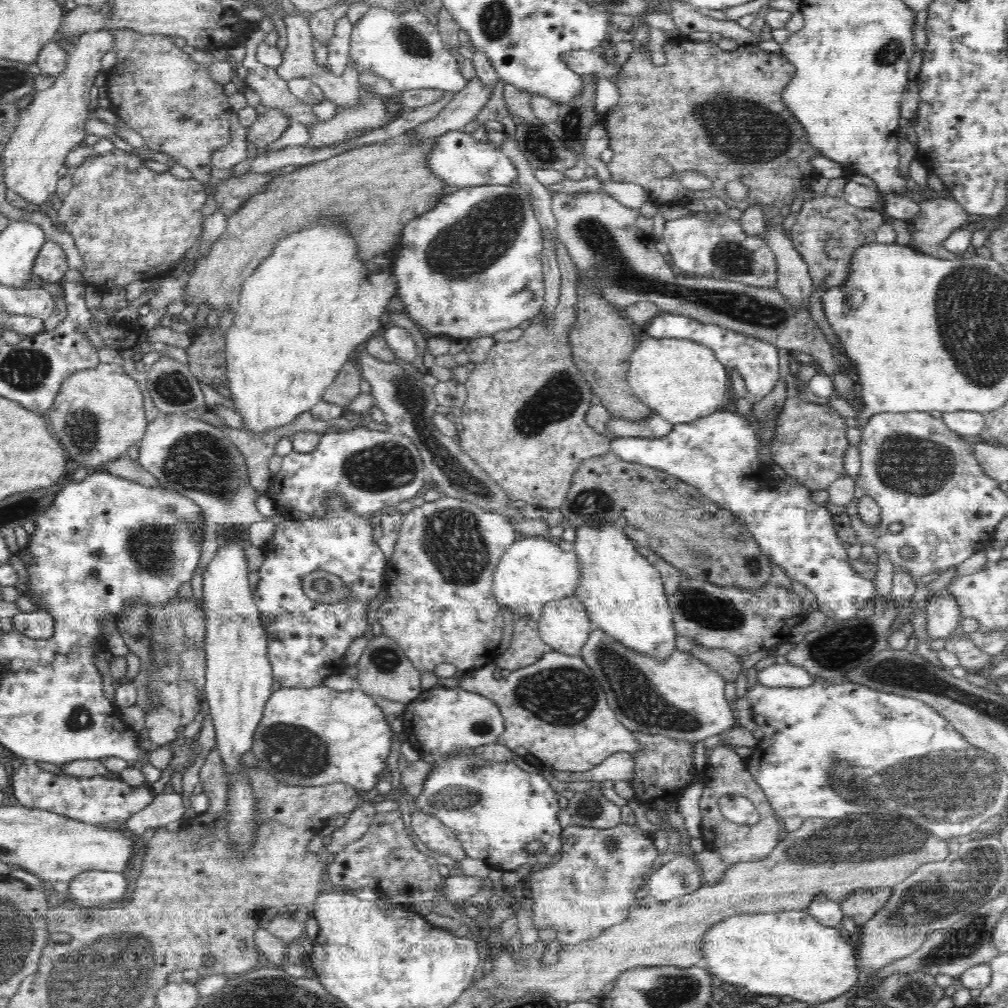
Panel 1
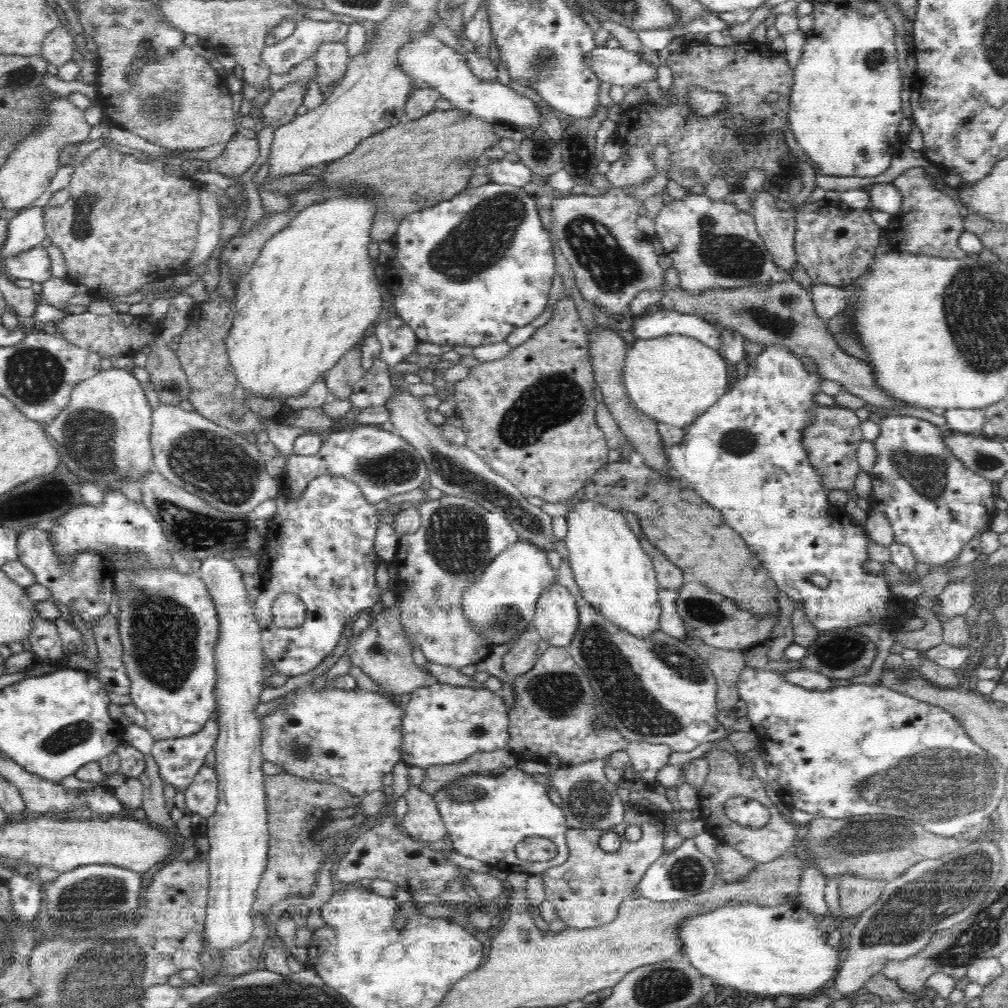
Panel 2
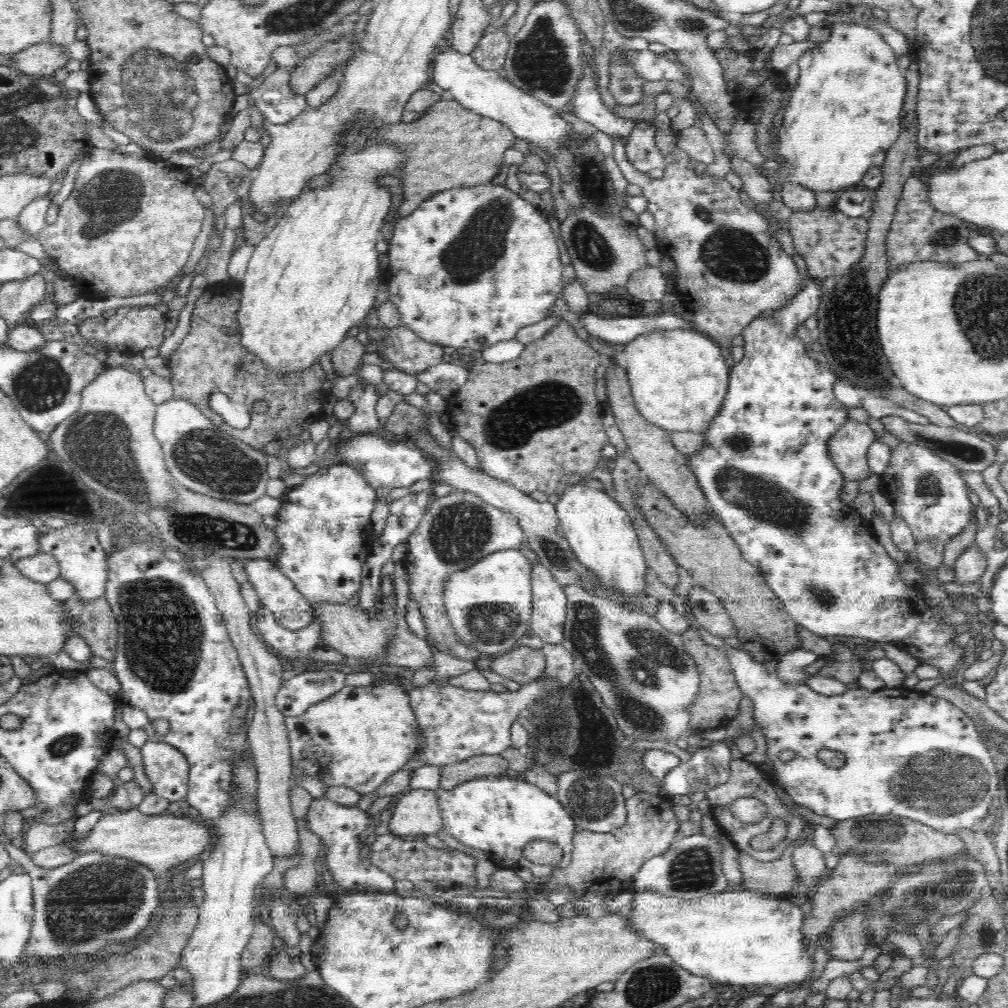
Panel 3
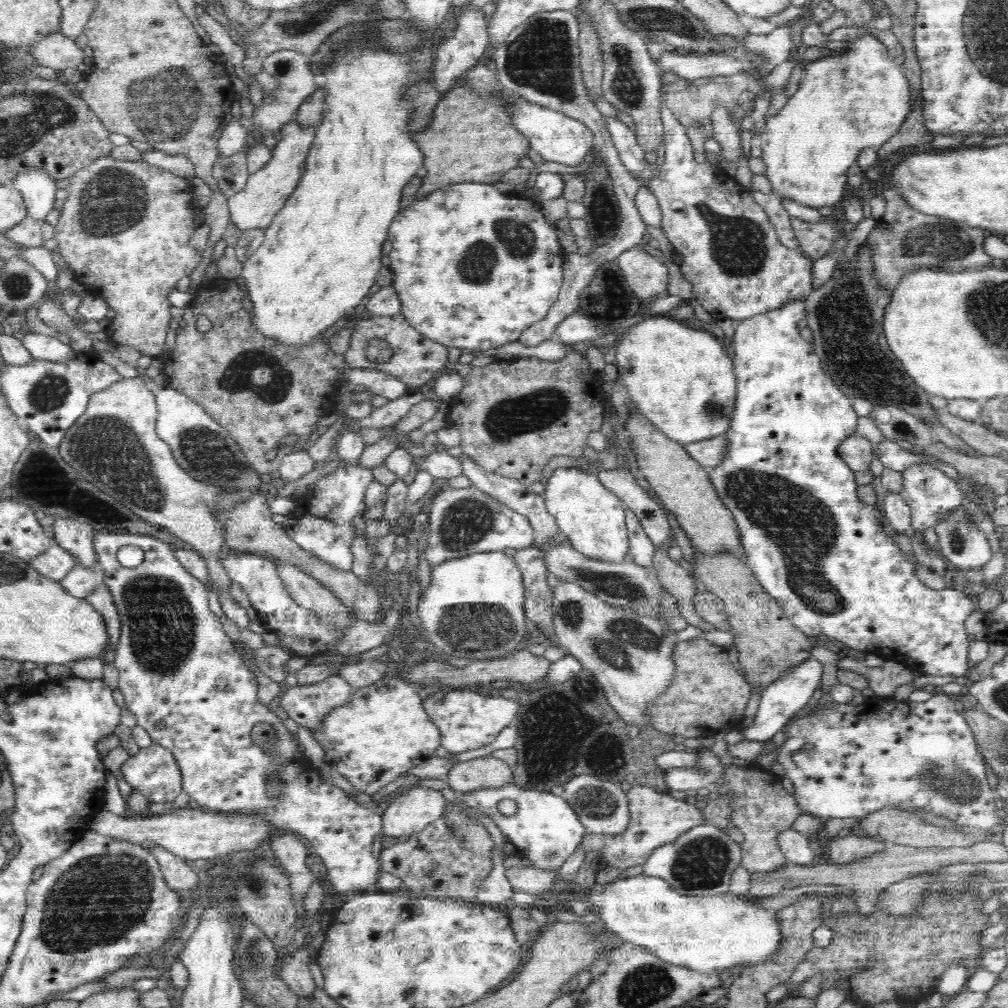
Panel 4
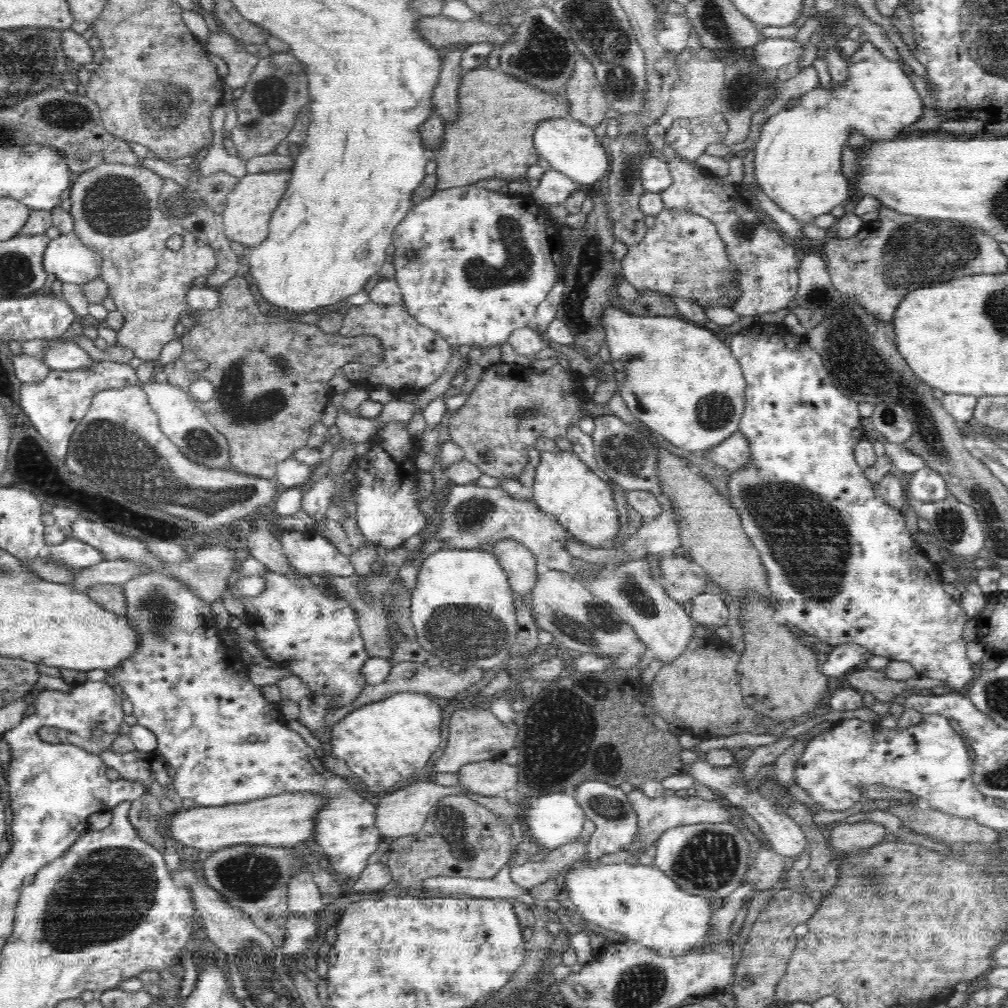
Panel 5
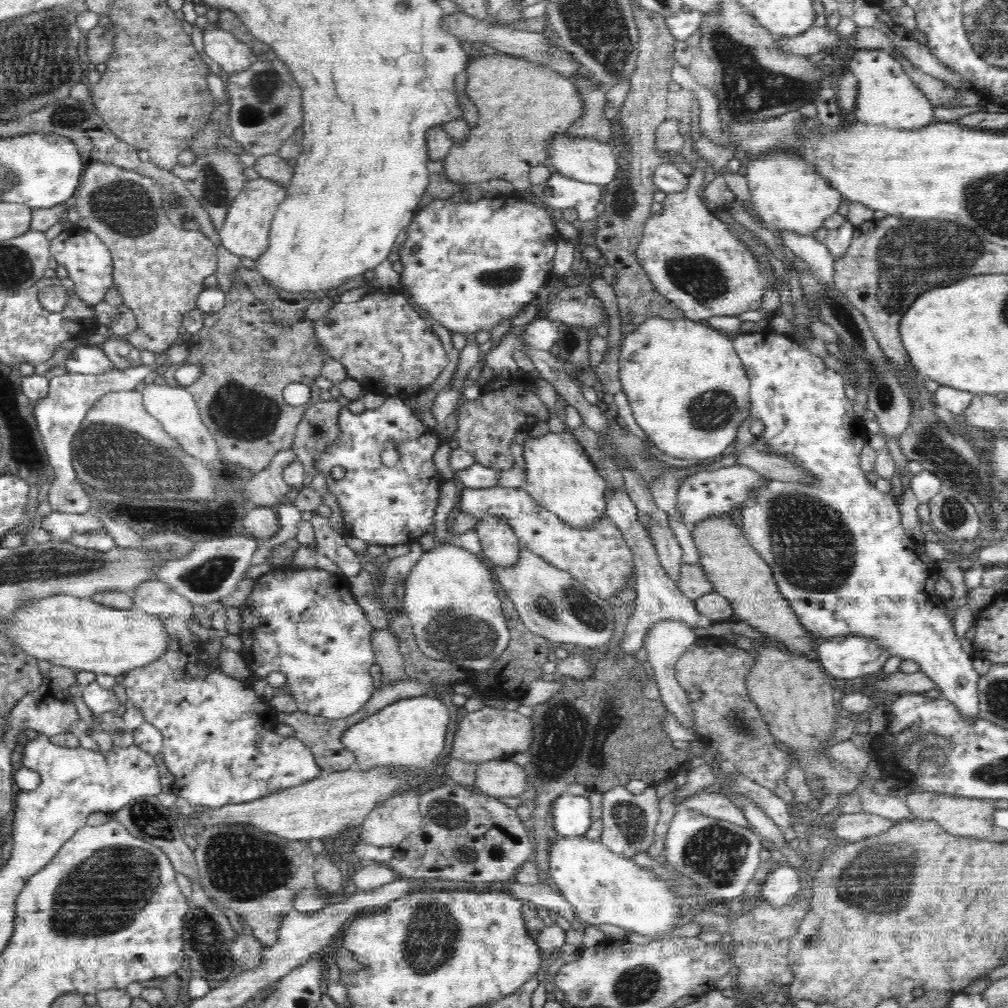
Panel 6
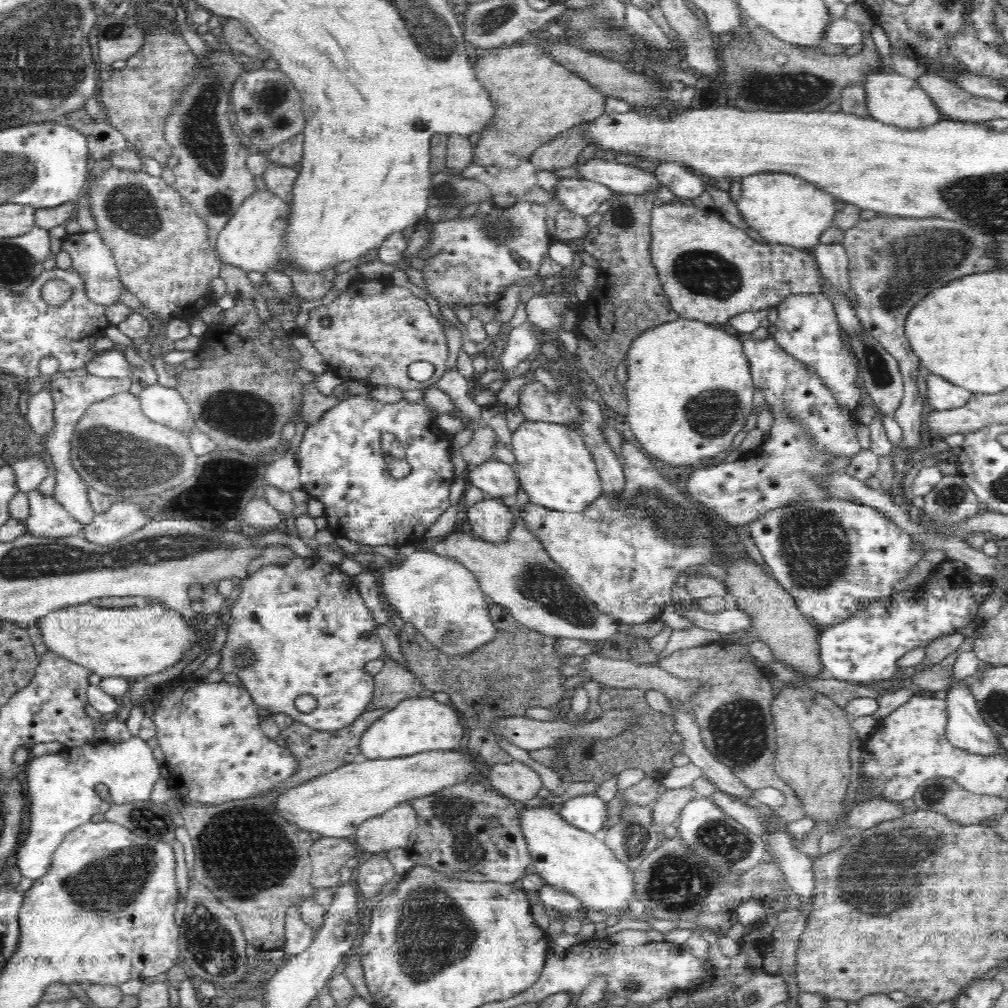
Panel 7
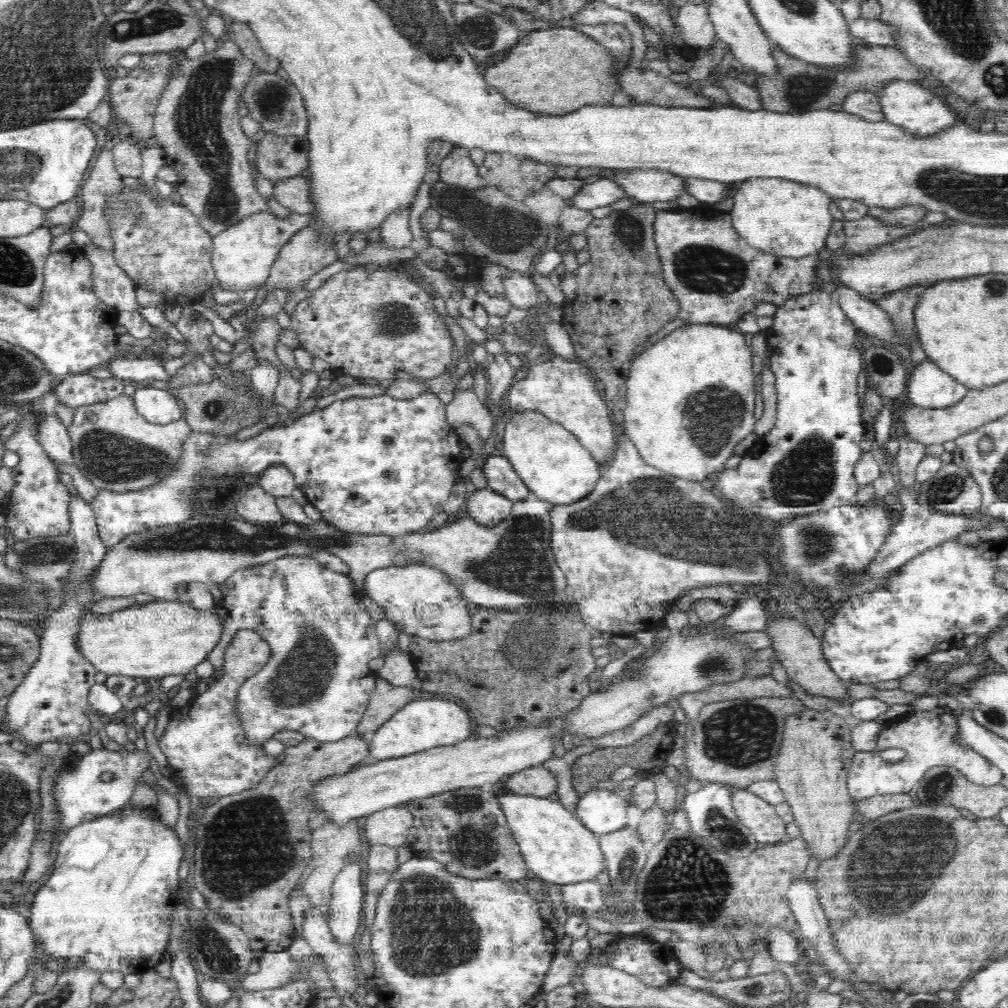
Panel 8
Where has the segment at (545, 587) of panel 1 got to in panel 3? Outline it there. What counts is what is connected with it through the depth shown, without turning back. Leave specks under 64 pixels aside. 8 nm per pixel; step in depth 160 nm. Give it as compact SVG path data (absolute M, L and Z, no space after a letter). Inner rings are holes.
M519 547L499 550L474 566L452 574L444 592L446 613L460 643L472 645L482 656L498 656L526 636L531 618L532 563Z

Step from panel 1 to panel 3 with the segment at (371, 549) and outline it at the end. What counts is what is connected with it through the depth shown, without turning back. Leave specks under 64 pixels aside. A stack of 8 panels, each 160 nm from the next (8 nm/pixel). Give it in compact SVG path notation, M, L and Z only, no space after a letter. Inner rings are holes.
M334 465L330 467L320 466L320 470L315 474L309 476L307 480L304 480L300 486L294 486L288 493L286 493L281 498L282 508L278 510L276 517L273 522L276 525L275 533L277 536L277 541L282 545L282 550L277 558L274 560L277 569L287 576L291 582L296 586L298 592L300 592L304 599L308 603L318 604L318 603L332 603L332 604L356 604L359 591L361 590L362 579L362 568L367 562L368 554L370 554L370 537L371 537L371 517L374 508L376 507L376 489L372 489L364 477L358 473L355 469L346 465ZM260 604L253 614L254 634L265 643L267 648L278 657L294 662L299 668L300 662L310 659L310 652L323 648L322 625L315 616L310 625L302 630L291 631L278 626L274 613Z

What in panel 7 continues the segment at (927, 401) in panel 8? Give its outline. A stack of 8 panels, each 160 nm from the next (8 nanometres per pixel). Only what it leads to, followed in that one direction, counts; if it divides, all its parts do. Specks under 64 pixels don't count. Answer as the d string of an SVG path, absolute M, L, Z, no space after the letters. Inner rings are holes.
M884 215L884 217L874 216L868 220L860 219L852 228L844 231L842 242L848 255L848 282L855 296L854 309L857 317L863 328L898 361L904 381L904 392L902 402L894 412L893 418L902 429L902 443L906 447L916 447L922 444L920 428L922 428L922 412L924 412L924 399L920 397L918 391L918 372L920 372L918 366L921 362L905 337L905 320L916 304L936 288L946 286L948 282L970 274L1000 269L1000 263L993 252L997 241L992 236L978 233L955 220L950 221L940 217L910 218ZM888 266L892 266L892 274L885 272L886 280L878 282L876 274L882 276L884 270L888 270ZM931 374L926 379L927 401L933 409L952 410L964 406L973 395L969 390L952 384L949 380Z

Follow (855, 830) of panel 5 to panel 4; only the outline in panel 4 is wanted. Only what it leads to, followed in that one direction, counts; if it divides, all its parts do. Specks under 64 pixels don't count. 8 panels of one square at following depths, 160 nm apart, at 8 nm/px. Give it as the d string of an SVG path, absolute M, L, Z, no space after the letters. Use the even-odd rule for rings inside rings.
M836 836L828 843L830 848L829 862L846 864L876 852L884 850L885 843L875 838L860 838L860 836Z

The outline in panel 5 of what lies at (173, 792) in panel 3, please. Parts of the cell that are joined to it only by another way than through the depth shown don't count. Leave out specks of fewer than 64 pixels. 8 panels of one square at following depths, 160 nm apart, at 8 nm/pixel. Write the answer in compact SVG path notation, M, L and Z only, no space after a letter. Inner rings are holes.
M108 749L102 750L100 757L107 768L114 768L121 778L137 782L145 788L158 782L165 794L168 786L173 785L170 763L157 750L144 752L134 749L132 752L118 753Z

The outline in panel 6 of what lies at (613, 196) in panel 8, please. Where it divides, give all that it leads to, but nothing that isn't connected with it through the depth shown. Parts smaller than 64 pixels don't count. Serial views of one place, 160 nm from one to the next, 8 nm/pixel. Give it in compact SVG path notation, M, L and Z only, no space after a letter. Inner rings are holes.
M553 173L544 183L543 200L552 209L574 208L578 219L588 221L598 216L602 185L588 184L560 173Z

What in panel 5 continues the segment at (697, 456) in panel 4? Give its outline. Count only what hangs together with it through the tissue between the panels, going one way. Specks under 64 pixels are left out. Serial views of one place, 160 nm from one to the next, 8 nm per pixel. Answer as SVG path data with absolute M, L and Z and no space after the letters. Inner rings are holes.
M736 431L732 436L724 439L718 446L706 450L704 458L711 465L717 465L721 468L736 471L740 468L750 466L750 447L748 439L740 431Z

